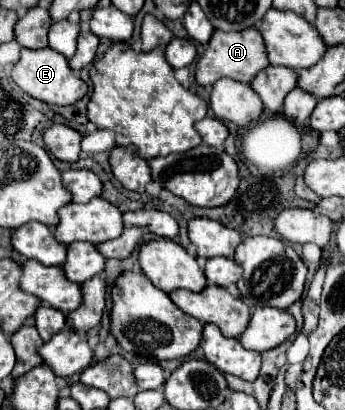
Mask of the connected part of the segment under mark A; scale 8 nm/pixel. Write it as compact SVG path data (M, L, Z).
M248 28L242 32L222 32L216 30L208 42L204 56L196 64L196 82L200 86L212 86L220 78L232 78L240 82L250 82L260 70L268 66L268 58L264 54L264 42L256 28Z

